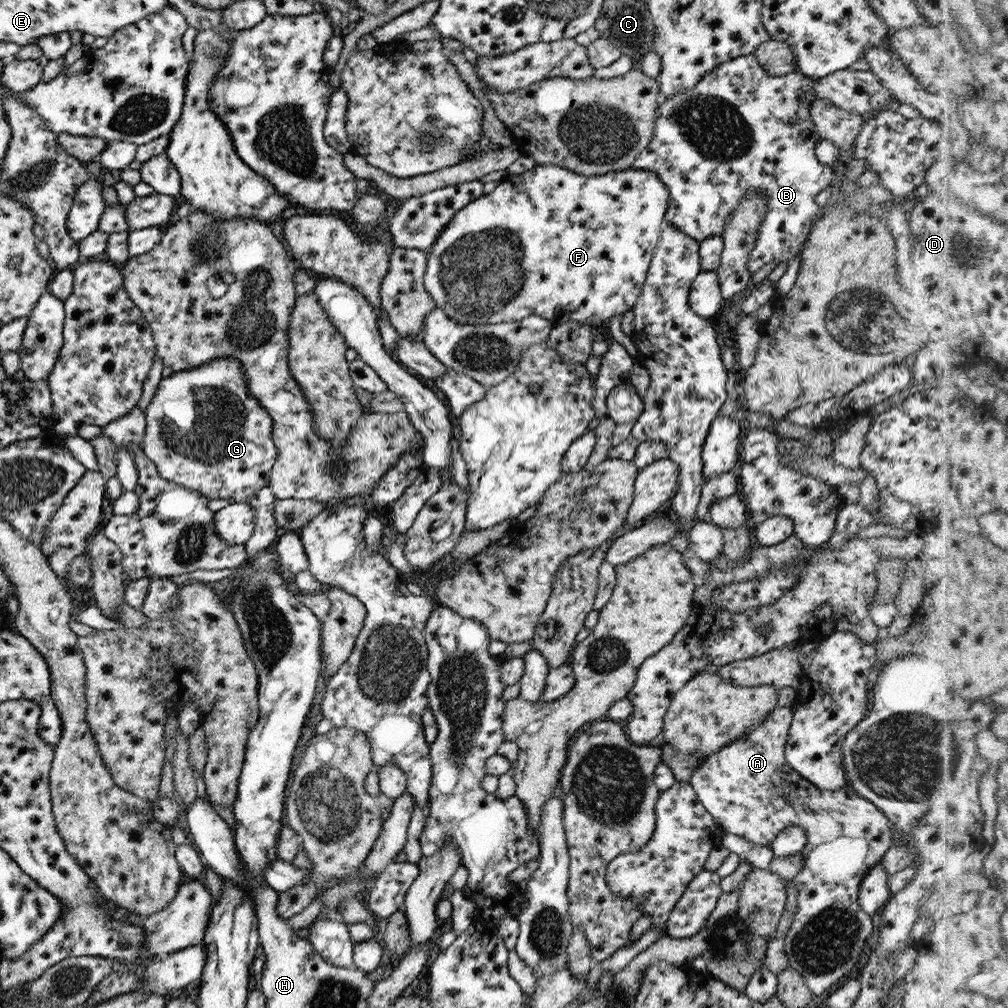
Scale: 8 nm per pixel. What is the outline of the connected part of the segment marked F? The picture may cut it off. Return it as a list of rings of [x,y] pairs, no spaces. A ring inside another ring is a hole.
[[[535,164],[533,169],[521,174],[507,175],[505,179],[498,181],[492,192],[483,193],[452,214],[451,220],[445,223],[427,252],[423,275],[425,292],[433,299],[437,308],[459,324],[491,325],[503,321],[513,322],[531,315],[546,318],[552,322],[553,327],[569,321],[595,326],[607,324],[611,316],[621,314],[633,307],[639,296],[639,289],[646,277],[651,255],[662,231],[667,201],[668,192],[661,179],[655,172],[647,169],[625,169],[624,171],[606,172],[599,176],[583,176],[559,165]]]

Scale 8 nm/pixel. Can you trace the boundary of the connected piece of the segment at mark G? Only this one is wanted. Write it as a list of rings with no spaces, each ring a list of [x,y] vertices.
[[[228,356],[210,360],[205,364],[196,366],[189,370],[172,372],[168,377],[163,377],[157,385],[153,398],[144,407],[144,435],[142,438],[142,451],[149,460],[153,461],[156,471],[161,478],[170,483],[178,484],[188,490],[199,492],[208,500],[213,498],[227,498],[231,503],[247,503],[251,500],[251,494],[259,490],[262,486],[268,486],[268,474],[272,469],[276,459],[276,448],[271,438],[272,420],[271,417],[260,407],[260,404],[250,395],[246,385],[244,374],[242,373],[240,362]]]

